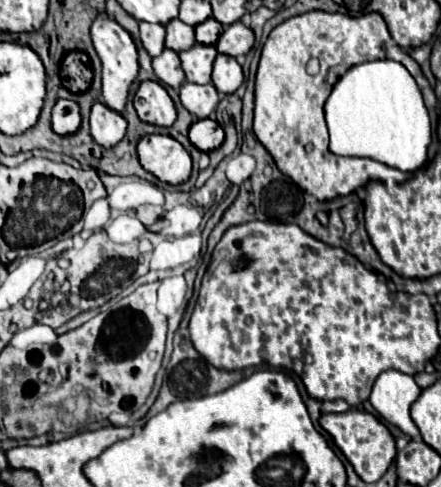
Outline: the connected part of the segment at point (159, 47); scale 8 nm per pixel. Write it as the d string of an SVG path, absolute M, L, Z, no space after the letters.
M141 21L139 35L141 35L141 43L143 43L145 51L151 57L157 57L165 49L165 27L163 25Z

